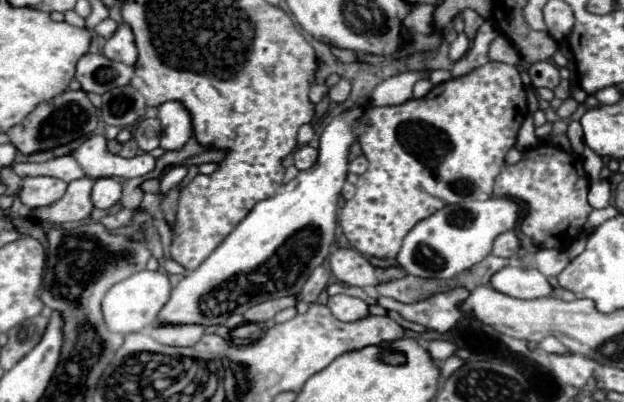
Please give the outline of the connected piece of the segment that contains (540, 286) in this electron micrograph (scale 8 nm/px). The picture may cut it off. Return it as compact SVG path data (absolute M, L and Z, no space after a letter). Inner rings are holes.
M504 266L490 278L490 286L512 298L544 298L552 294L552 286L544 274L520 266Z

